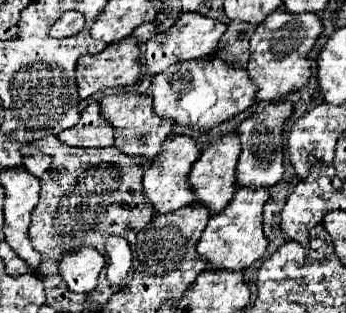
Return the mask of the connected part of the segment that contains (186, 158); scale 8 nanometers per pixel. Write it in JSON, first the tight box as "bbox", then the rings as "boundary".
{"bbox":[144,135,202,213],"boundary":[[[178,135],[164,141],[162,151],[152,159],[152,167],[144,173],[144,193],[146,199],[154,205],[156,213],[172,213],[194,201],[194,193],[188,183],[188,173],[192,169],[192,163],[200,157],[200,153],[202,149],[188,135]]]}

